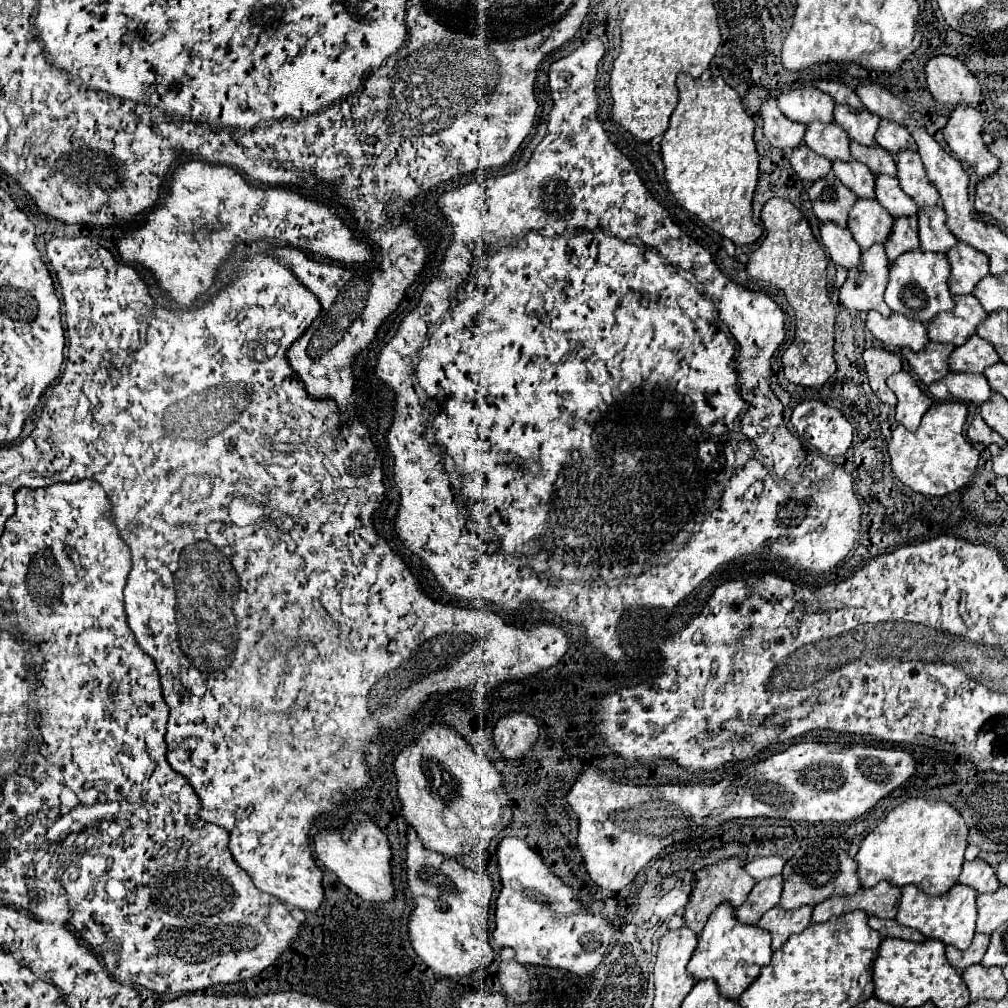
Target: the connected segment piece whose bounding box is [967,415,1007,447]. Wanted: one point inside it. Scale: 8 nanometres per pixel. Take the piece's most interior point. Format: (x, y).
(978, 432)

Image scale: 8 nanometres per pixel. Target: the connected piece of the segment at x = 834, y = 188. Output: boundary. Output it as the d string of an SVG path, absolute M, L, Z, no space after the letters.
M833 173L811 183L807 193L813 203L813 211L821 221L835 221L843 227L847 225L847 213L855 205L857 195L849 187L845 187Z

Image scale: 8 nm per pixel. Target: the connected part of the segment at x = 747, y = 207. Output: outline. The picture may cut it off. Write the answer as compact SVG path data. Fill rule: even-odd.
M685 73L677 75L679 101L671 115L669 129L661 139L661 157L665 165L665 181L669 191L687 211L697 215L707 227L711 227L721 237L731 239L735 245L749 245L761 237L761 227L753 223L751 199L757 185L759 173L759 155L753 143L755 121L747 115L741 97L731 89L721 77L711 77L707 81L693 79Z

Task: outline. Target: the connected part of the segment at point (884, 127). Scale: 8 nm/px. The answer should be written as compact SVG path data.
M879 123L879 131L875 133L875 141L887 149L889 153L897 153L901 149L913 149L915 141L911 139L907 127L899 127L899 123Z

